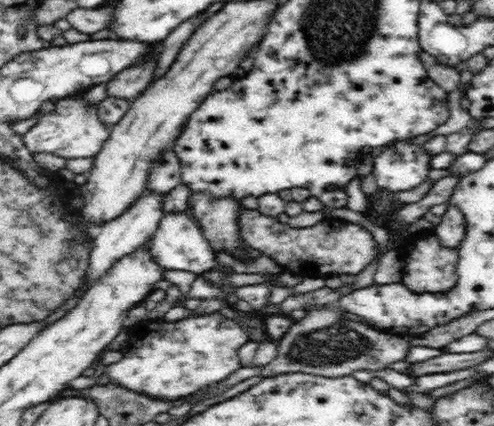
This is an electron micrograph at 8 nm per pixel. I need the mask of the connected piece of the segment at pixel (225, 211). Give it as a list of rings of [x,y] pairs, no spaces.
[[[202,192],[192,193],[189,202],[213,250],[225,250],[228,253],[244,244],[238,237],[236,223],[236,210],[242,206],[240,202],[230,198],[214,200]]]

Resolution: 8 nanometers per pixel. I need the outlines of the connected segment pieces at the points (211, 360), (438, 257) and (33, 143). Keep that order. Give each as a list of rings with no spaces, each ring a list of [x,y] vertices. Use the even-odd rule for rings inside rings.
[[[220,312],[208,316],[190,316],[178,322],[147,319],[129,328],[130,348],[116,363],[104,368],[113,385],[146,394],[154,400],[178,400],[204,386],[224,380],[240,368],[238,348],[249,337],[234,319]],[[156,326],[156,328],[150,328]]]
[[[434,233],[419,236],[409,241],[402,252],[405,262],[402,280],[412,292],[423,294],[424,292],[446,292],[456,286],[458,275],[456,266],[459,263],[459,249],[446,248],[439,243]]]
[[[68,96],[56,99],[56,110],[52,114],[44,114],[40,122],[28,134],[24,134],[23,141],[32,154],[51,152],[63,159],[86,158],[98,154],[110,135],[109,126],[96,116],[96,108],[92,108],[90,102],[84,104],[80,96]]]

